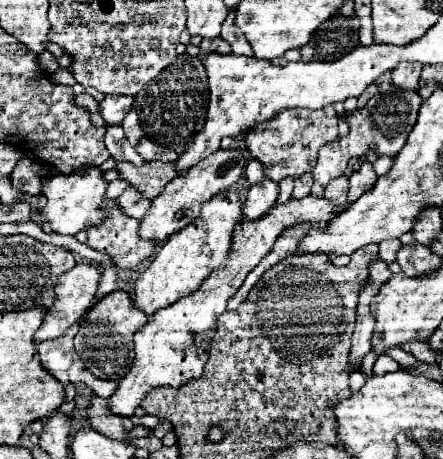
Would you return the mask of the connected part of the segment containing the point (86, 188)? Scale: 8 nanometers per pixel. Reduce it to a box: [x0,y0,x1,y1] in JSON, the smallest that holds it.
[36,167,106,235]

